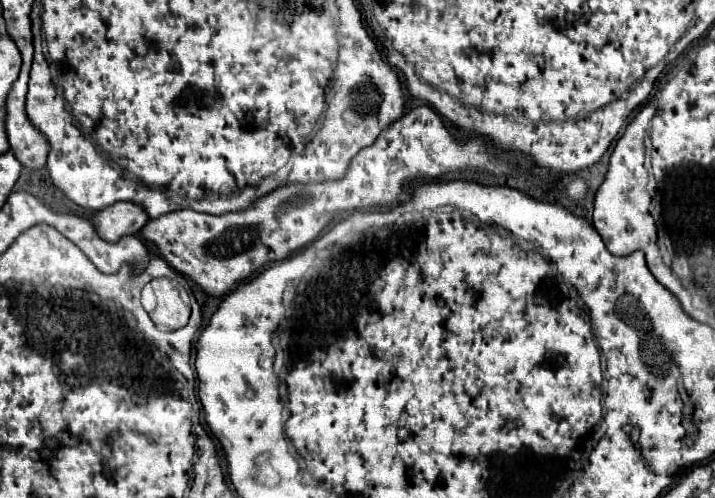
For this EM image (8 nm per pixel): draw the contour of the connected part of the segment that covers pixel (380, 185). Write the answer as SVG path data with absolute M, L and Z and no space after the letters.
M419 105L419 107L411 109L409 113L405 113L401 119L393 121L377 137L377 141L371 147L361 149L351 159L349 169L347 169L345 177L341 177L341 179L319 181L319 183L287 183L287 185L277 187L273 193L269 193L265 197L259 197L257 201L253 201L253 207L247 207L245 211L233 211L233 213L223 213L223 215L207 215L207 213L189 211L189 209L173 211L173 213L161 215L157 219L149 219L141 233L145 239L153 241L159 247L159 251L163 253L165 261L171 267L189 275L195 283L199 283L205 289L205 293L223 295L237 281L247 279L249 275L253 275L257 269L265 267L267 263L281 261L281 259L289 257L289 253L309 245L313 239L317 239L321 229L331 219L335 219L339 213L343 213L347 209L375 209L375 207L383 209L383 207L403 203L409 199L411 183L417 177L439 177L445 171L469 169L469 167L487 169L491 173L507 173L513 169L513 165L509 165L501 159L495 159L495 155L479 139L471 139L471 141L463 141L463 143L459 139L455 139L449 133L449 129L445 127L443 119L431 107Z

